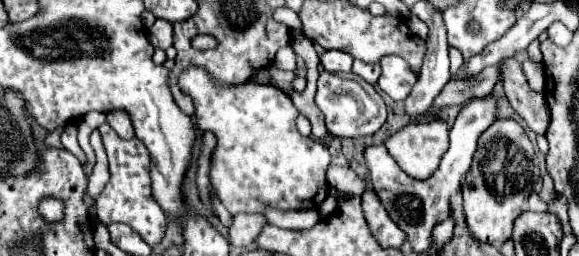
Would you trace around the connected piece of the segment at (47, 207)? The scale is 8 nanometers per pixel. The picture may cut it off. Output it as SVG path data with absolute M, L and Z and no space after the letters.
M45 197L41 203L39 203L39 215L43 217L43 221L45 223L59 223L59 221L63 221L63 207L65 207L65 203L61 201L61 199L57 199L57 197Z

